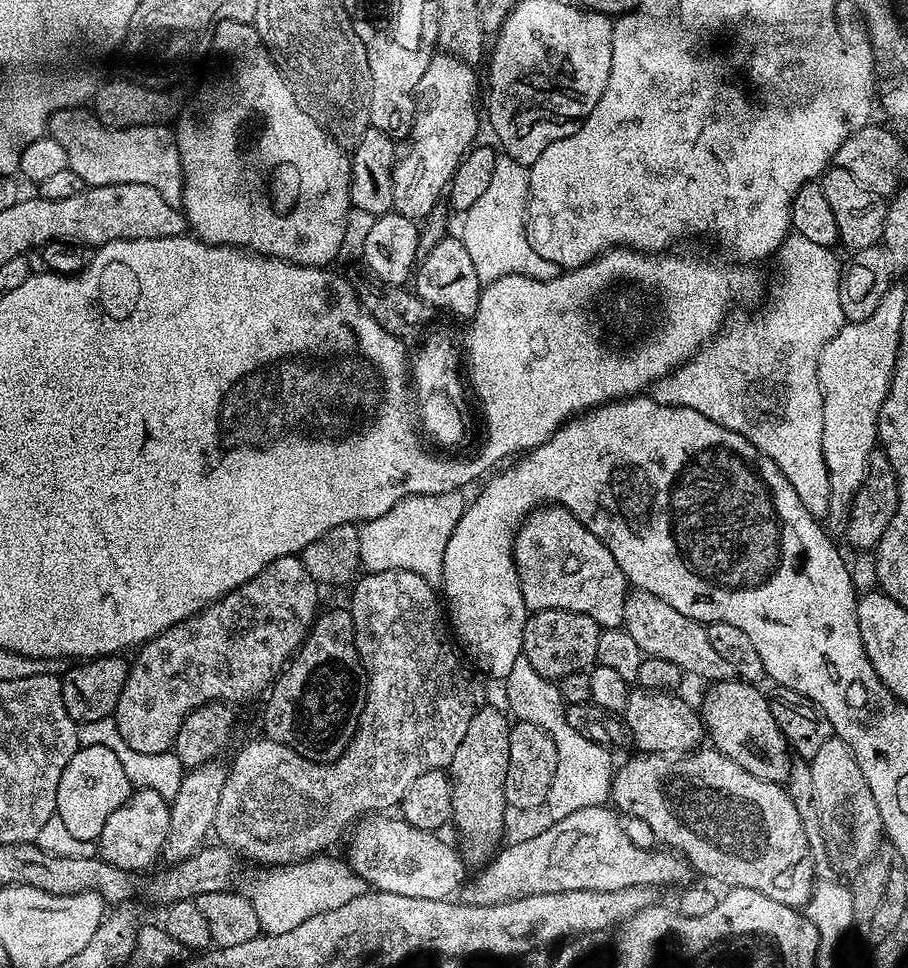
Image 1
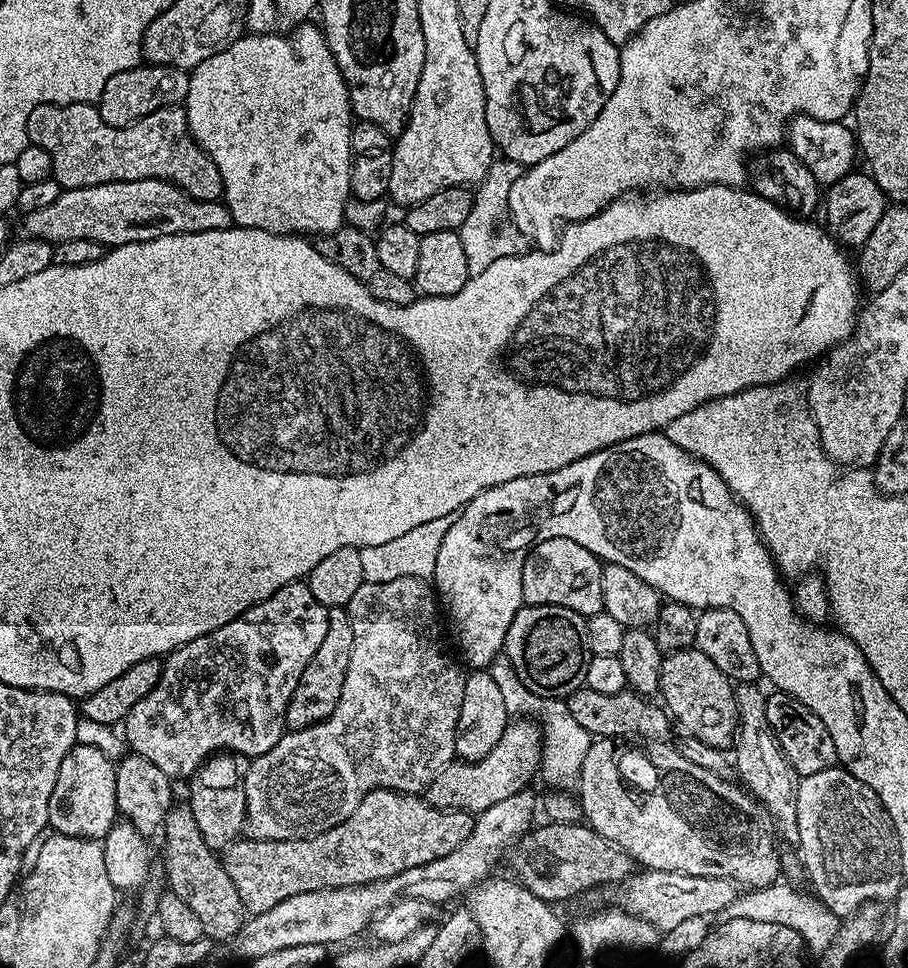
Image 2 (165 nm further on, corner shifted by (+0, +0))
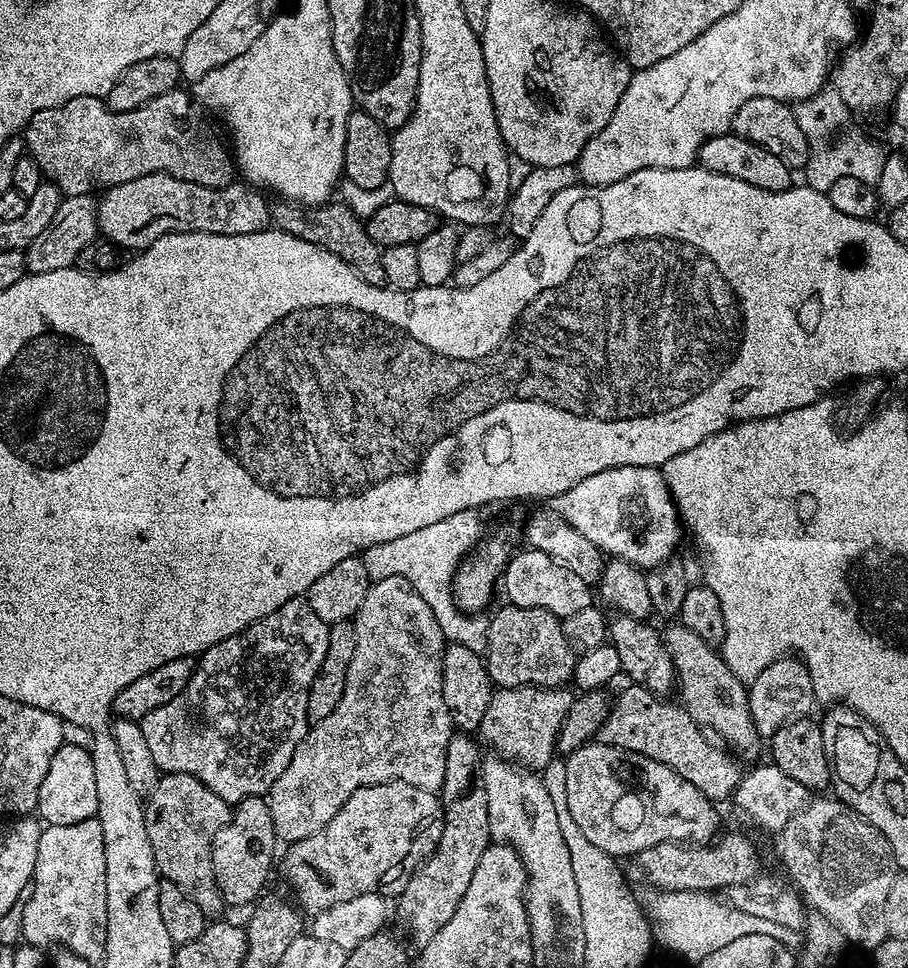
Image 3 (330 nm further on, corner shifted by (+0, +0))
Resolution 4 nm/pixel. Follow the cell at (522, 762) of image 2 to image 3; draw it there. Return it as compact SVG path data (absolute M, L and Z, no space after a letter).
M567 687L496 688L480 723L479 739L485 745L488 743L495 755L503 756L525 770L542 770L558 752L560 728L574 699L573 693L568 691Z

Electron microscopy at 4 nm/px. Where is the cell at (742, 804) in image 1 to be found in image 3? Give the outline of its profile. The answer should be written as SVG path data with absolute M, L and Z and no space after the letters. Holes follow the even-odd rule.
M589 742L576 752L567 753L564 765L566 766L566 806L578 822L578 830L586 834L598 850L617 858L635 857L637 852L646 850L650 846L658 846L662 842L691 842L694 844L709 843L721 831L720 816L716 813L717 805L706 799L703 794L686 778L678 774L670 774L670 770L664 770L662 762L658 762L654 770L654 798L648 802L648 782L644 776L644 756L638 758L634 770L632 770L632 786L620 786L620 749L602 744ZM646 792L646 800L638 800L640 794ZM720 828L720 829L719 829ZM717 831L717 832L716 832ZM716 832L716 833L715 833Z

